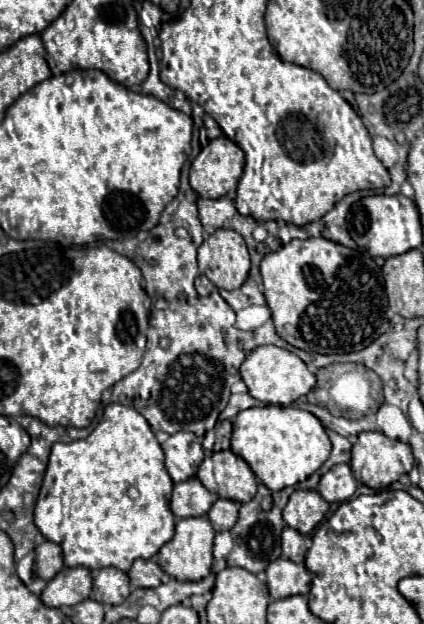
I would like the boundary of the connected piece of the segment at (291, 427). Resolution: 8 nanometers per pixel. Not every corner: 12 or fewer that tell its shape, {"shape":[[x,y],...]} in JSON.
{"shape":[[265,405],[233,421],[231,451],[271,491],[331,455],[321,421]]}

